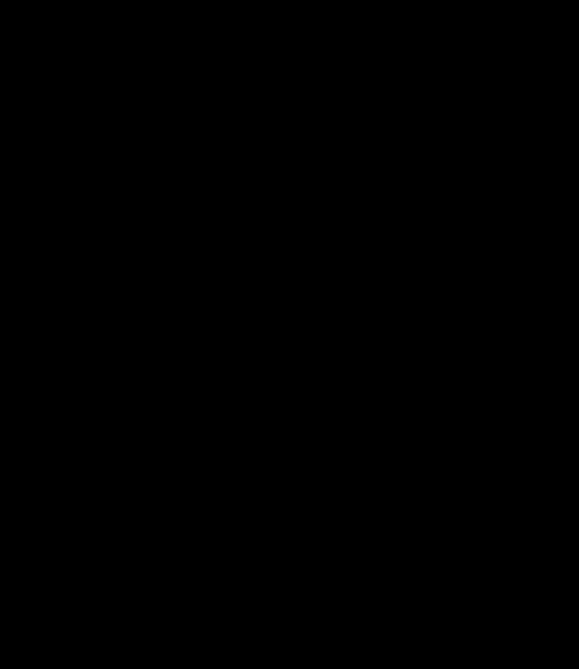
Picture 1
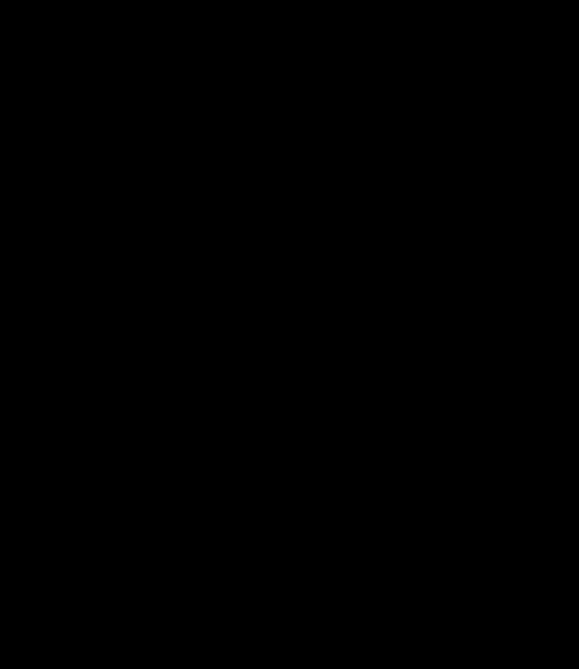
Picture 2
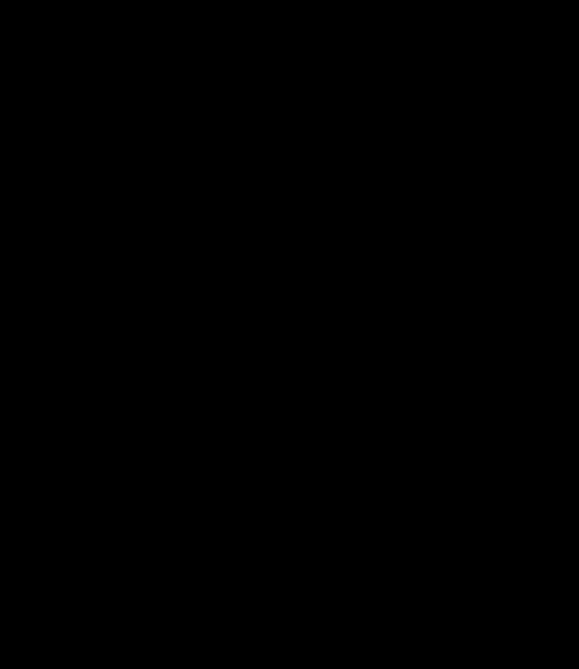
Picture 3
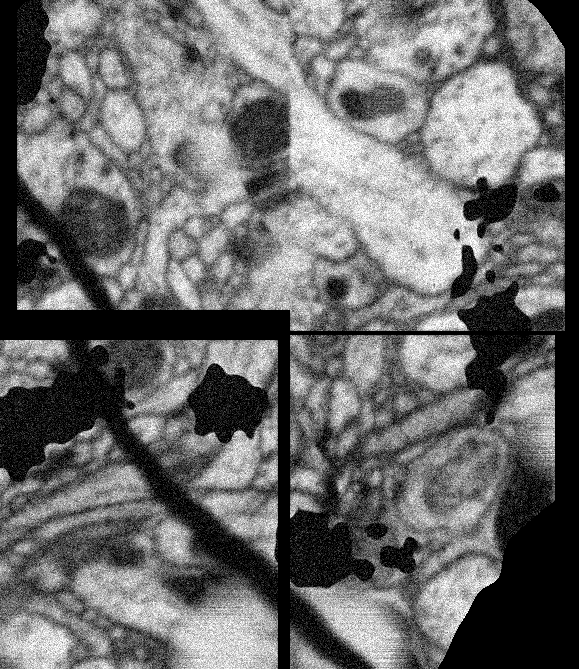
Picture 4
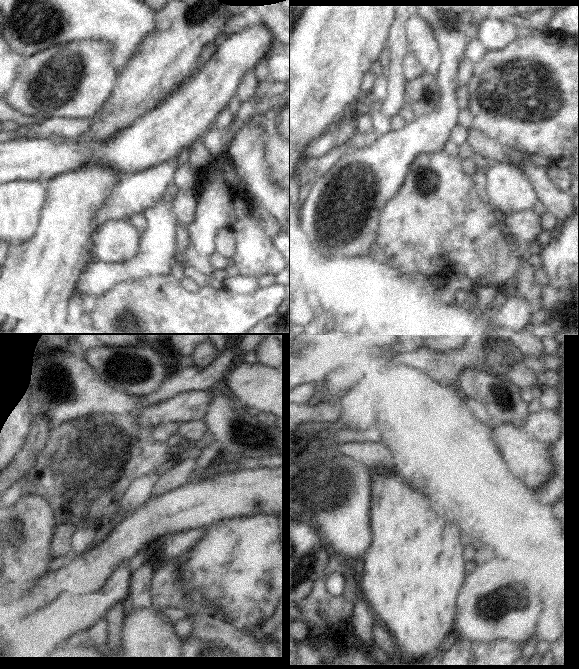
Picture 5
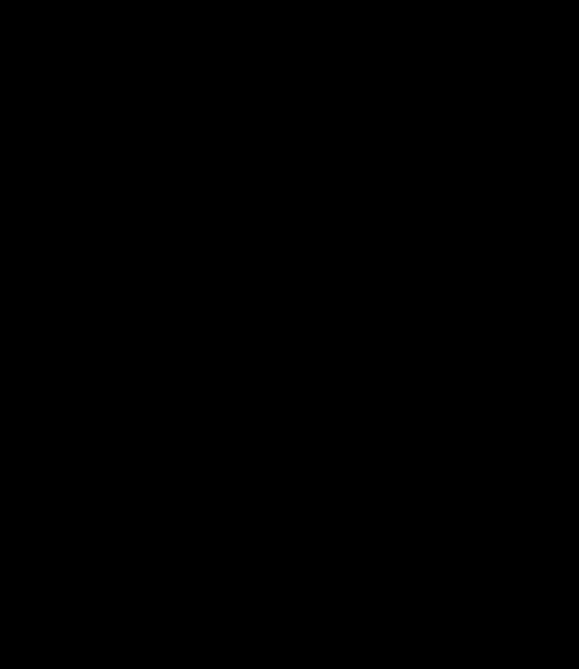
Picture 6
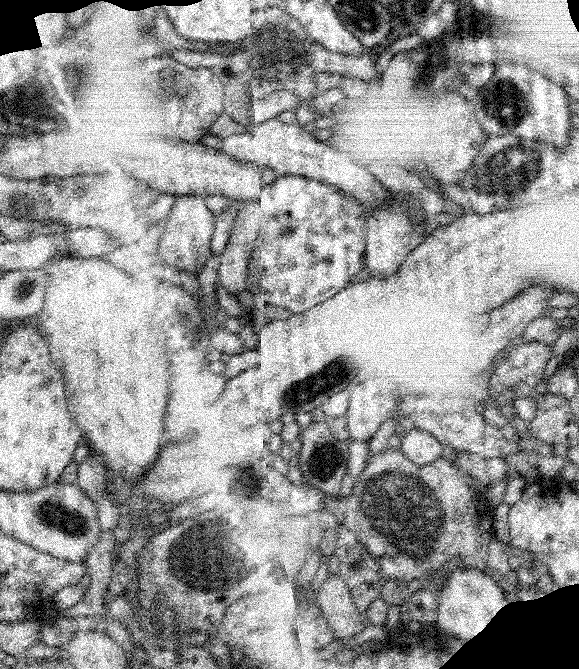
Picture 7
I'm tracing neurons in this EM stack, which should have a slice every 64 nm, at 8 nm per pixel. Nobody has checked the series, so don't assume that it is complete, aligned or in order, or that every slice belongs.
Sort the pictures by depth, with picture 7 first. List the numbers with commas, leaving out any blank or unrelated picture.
7, 5, 4

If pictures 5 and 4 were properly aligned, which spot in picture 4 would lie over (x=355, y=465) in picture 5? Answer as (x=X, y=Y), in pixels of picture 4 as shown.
(x=532, y=207)

